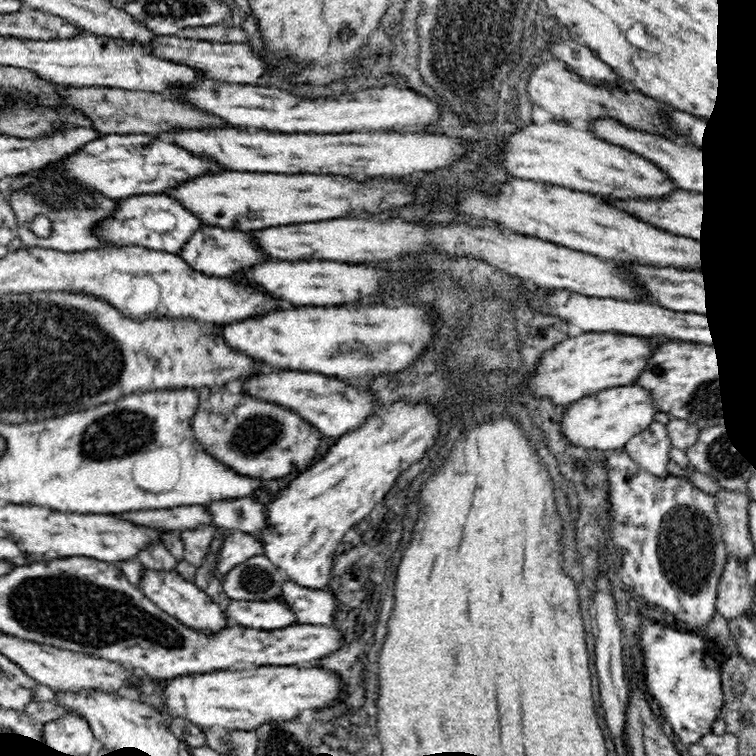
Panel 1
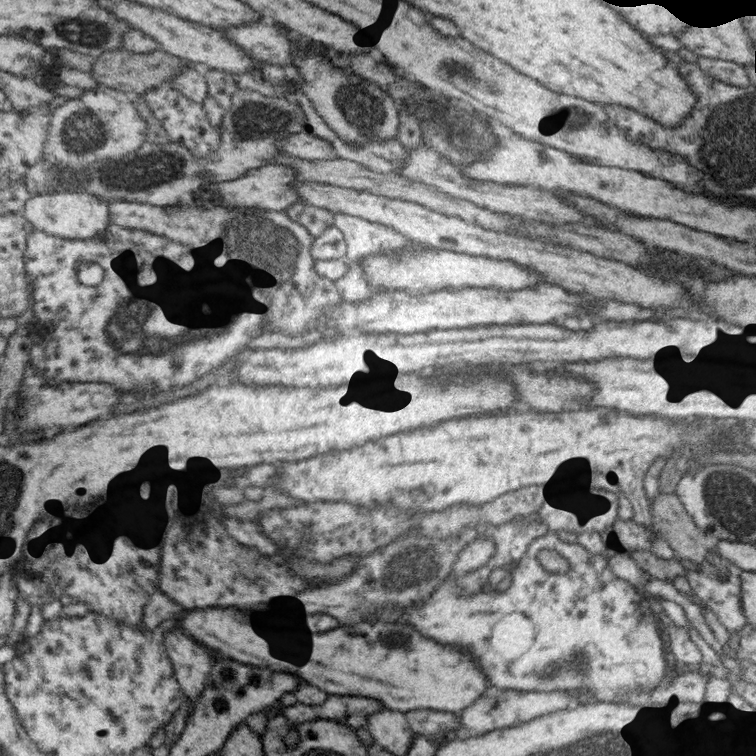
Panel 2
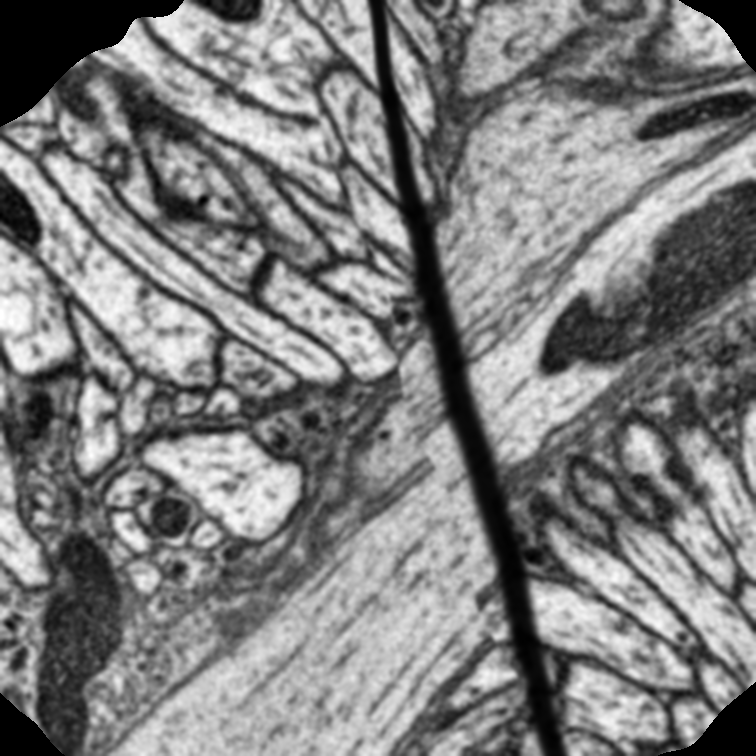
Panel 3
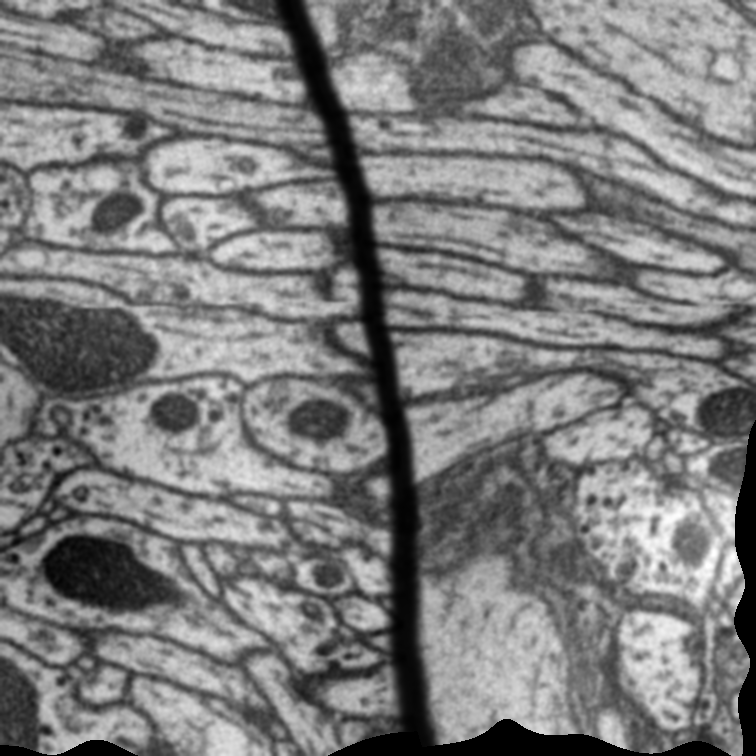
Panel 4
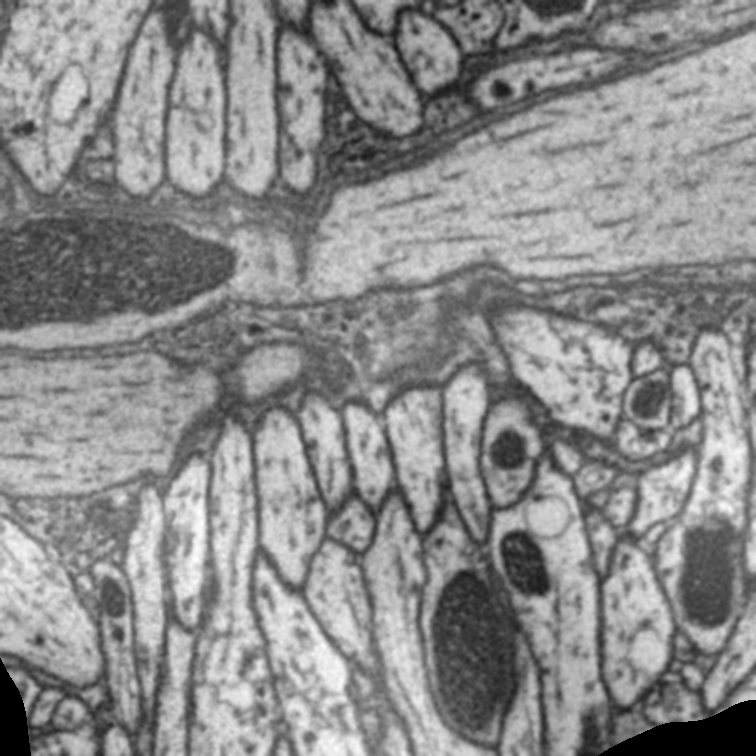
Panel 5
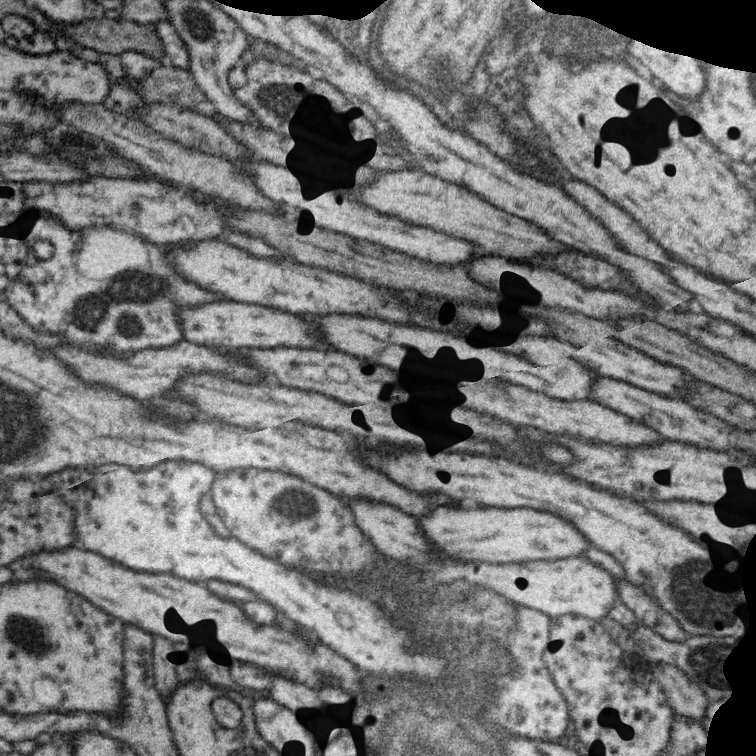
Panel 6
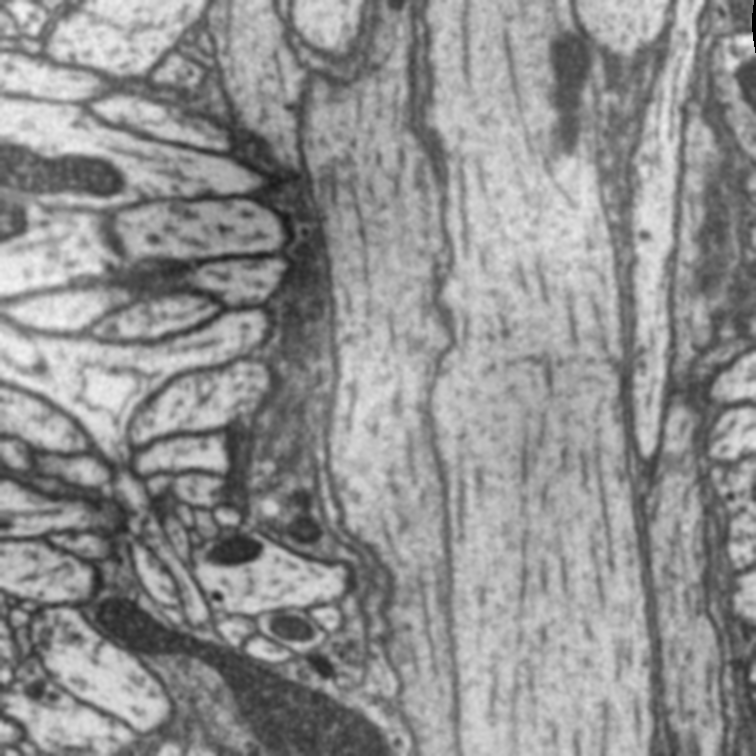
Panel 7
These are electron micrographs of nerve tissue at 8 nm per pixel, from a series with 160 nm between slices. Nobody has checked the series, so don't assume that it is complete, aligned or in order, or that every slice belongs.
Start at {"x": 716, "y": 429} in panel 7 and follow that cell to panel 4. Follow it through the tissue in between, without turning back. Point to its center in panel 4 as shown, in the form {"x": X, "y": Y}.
{"x": 611, "y": 434}

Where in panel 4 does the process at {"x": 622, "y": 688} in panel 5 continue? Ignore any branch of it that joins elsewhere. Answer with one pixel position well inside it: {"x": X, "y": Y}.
{"x": 89, "y": 491}

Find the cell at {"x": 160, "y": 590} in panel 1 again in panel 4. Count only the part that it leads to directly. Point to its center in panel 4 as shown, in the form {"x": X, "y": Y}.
{"x": 322, "y": 646}

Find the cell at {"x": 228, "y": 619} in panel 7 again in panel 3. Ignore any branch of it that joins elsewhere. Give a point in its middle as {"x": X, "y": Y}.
{"x": 127, "y": 488}

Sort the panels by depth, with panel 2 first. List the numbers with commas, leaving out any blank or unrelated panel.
2, 6, 4, 1, 5, 3, 7

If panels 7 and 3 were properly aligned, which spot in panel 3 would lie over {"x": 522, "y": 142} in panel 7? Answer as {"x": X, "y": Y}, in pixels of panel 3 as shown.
{"x": 622, "y": 302}

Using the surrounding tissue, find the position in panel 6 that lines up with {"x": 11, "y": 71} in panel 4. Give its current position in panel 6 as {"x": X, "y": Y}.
{"x": 26, "y": 134}

